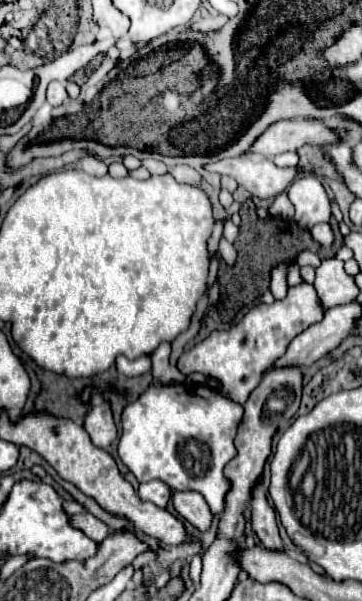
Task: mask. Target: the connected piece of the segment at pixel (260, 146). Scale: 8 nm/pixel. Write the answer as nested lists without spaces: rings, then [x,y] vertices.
[[[279,120],[273,122],[257,140],[249,146],[247,156],[263,156],[273,158],[287,150],[297,150],[301,144],[317,144],[335,140],[337,136],[321,124],[313,124],[309,120]]]

